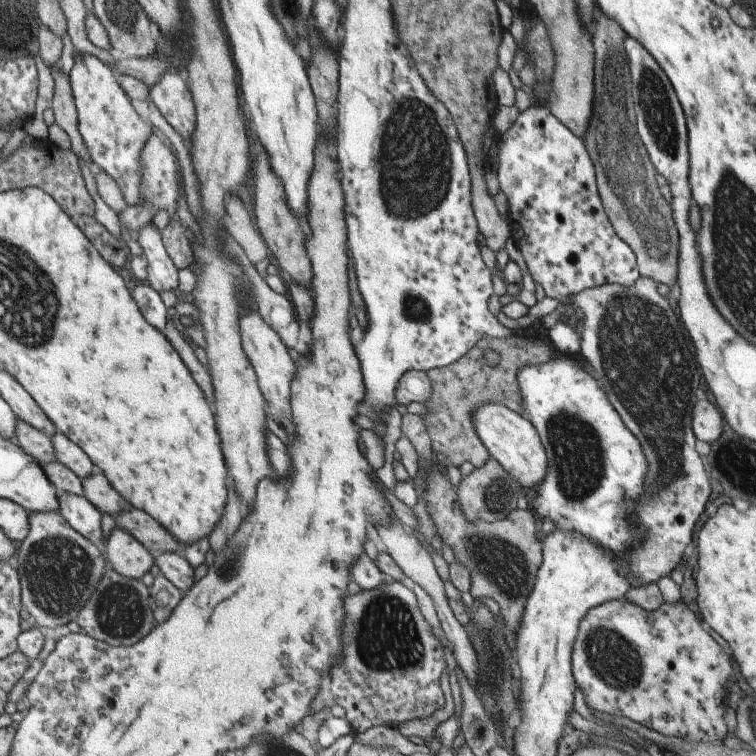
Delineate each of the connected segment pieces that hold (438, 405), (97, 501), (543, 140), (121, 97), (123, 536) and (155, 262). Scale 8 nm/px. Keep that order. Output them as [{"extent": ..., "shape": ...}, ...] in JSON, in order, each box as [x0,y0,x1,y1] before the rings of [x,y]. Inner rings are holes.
[{"extent":[420,322,560,469],"shape":[[[539,322],[531,324],[529,328],[534,326],[543,329],[544,333],[535,335],[535,338],[531,336],[527,338],[525,334],[513,334],[505,338],[491,338],[491,336],[483,335],[471,350],[462,355],[461,359],[447,366],[433,367],[425,371],[432,389],[429,400],[423,402],[425,414],[420,416],[430,438],[430,448],[443,465],[458,467],[463,462],[469,462],[475,469],[483,466],[490,458],[485,446],[477,438],[475,426],[471,422],[471,414],[477,406],[483,403],[500,404],[522,417],[525,415],[521,406],[521,392],[517,384],[517,370],[522,366],[529,366],[530,363],[551,362],[551,358],[559,356],[560,353],[551,344],[546,329]],[[486,350],[492,350],[498,355],[499,360],[496,365],[488,366],[485,363]]]},{"extent":[81,469,132,517],"shape":[[[95,469],[89,476],[81,479],[81,486],[84,488],[83,498],[99,510],[99,512],[107,513],[113,517],[117,517],[117,514],[123,514],[123,512],[129,512],[132,507],[129,502],[121,498],[121,494],[117,494],[107,478],[103,476],[103,473]]]},{"extent":[495,103,639,301],"shape":[[[533,103],[526,110],[519,113],[513,124],[509,126],[507,132],[499,134],[498,139],[500,141],[497,142],[497,148],[495,148],[495,158],[497,158],[497,180],[499,183],[499,190],[505,194],[505,198],[507,198],[509,204],[506,221],[509,225],[510,238],[514,246],[521,253],[532,280],[541,286],[545,296],[561,301],[569,295],[574,295],[575,293],[595,286],[603,286],[603,284],[631,286],[639,275],[635,256],[633,252],[631,252],[631,248],[613,232],[613,226],[611,226],[611,222],[609,222],[609,218],[607,218],[602,208],[596,188],[596,172],[585,150],[585,146],[583,146],[583,140],[575,136],[570,130],[567,130],[567,128],[559,122],[559,119],[555,118],[555,116],[549,112],[546,106],[541,107],[537,103]]]},{"extent":[68,56,151,205],"shape":[[[75,56],[68,76],[77,114],[77,130],[91,162],[96,166],[96,171],[104,172],[109,178],[113,178],[128,205],[141,202],[139,154],[151,133],[151,125],[139,118],[118,79],[111,73],[110,66],[96,56]]]},{"extent":[105,526,154,580],"shape":[[[119,526],[110,532],[106,540],[105,556],[117,574],[131,580],[140,580],[154,563],[149,550],[145,550],[141,542],[137,542]]]},{"extent":[135,222,178,292],"shape":[[[153,222],[141,226],[135,233],[135,240],[141,246],[142,254],[147,260],[145,282],[157,292],[161,292],[161,290],[176,292],[178,268],[167,256],[161,240],[161,234],[155,228]]]}]

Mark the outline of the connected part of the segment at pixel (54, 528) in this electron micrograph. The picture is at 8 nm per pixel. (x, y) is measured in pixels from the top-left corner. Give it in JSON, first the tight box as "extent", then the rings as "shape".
{"extent":[12,512,104,628],"shape":[[[55,512],[28,513],[27,536],[17,545],[12,559],[20,586],[20,601],[36,627],[56,628],[75,620],[104,573],[103,556],[95,545]]]}

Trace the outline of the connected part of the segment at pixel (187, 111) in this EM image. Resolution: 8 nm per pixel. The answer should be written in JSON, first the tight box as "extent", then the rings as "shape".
{"extent":[148,71,193,146],"shape":[[[169,71],[163,72],[159,82],[149,87],[148,98],[159,110],[165,122],[181,134],[187,146],[187,138],[193,132],[193,104],[183,80]]]}

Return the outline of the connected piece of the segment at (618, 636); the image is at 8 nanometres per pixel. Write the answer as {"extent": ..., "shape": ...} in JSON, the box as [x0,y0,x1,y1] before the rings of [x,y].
{"extent":[571,597,733,744],"shape":[[[626,597],[587,610],[577,628],[577,640],[573,642],[571,674],[585,704],[593,712],[623,716],[657,734],[689,742],[722,744],[728,732],[722,714],[728,697],[726,682],[733,674],[730,660],[681,600],[673,604],[663,601],[649,611]]]}

